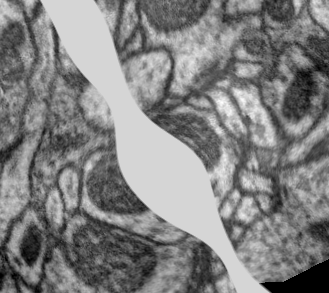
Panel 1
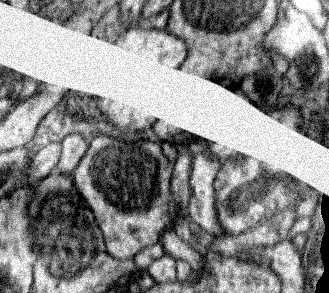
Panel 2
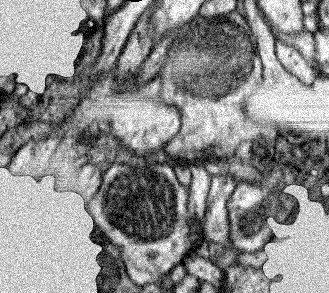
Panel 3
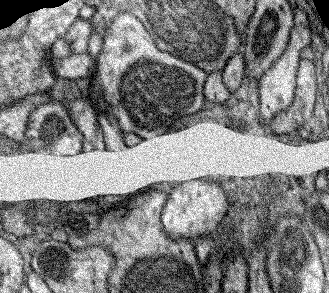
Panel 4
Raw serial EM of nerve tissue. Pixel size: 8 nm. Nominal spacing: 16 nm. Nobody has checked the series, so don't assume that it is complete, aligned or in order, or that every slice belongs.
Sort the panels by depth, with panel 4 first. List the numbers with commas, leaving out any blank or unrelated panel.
4, 3, 1, 2

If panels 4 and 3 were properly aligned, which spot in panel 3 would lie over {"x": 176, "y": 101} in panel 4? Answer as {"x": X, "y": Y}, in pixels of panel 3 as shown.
{"x": 130, "y": 185}

